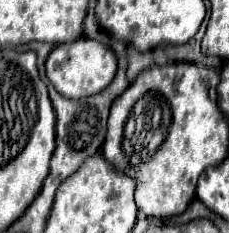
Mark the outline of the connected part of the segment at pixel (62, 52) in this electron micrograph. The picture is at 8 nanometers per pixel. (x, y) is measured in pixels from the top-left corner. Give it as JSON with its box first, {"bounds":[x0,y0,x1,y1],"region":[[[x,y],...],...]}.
{"bounds":[45,37,117,99],"region":[[[79,37],[73,43],[57,45],[49,53],[45,69],[47,69],[49,81],[53,83],[53,87],[61,95],[65,95],[69,99],[83,99],[83,97],[101,93],[113,81],[115,71],[117,71],[117,57],[107,45],[103,45],[103,43],[95,41],[95,39]]]}

